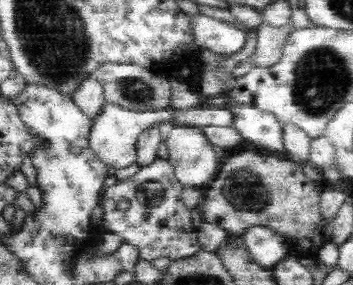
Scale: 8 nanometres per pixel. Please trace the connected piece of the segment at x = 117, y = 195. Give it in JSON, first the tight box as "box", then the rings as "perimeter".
{"box":[100,156,200,261],"perimeter":[[[156,156],[150,163],[140,166],[129,178],[118,179],[116,184],[104,187],[100,204],[103,207],[103,225],[101,230],[118,234],[123,242],[131,243],[139,247],[141,258],[145,261],[152,261],[161,256],[171,261],[179,257],[186,257],[195,254],[200,249],[198,234],[192,225],[192,211],[183,203],[183,185],[174,175],[173,165],[167,158]]]}

